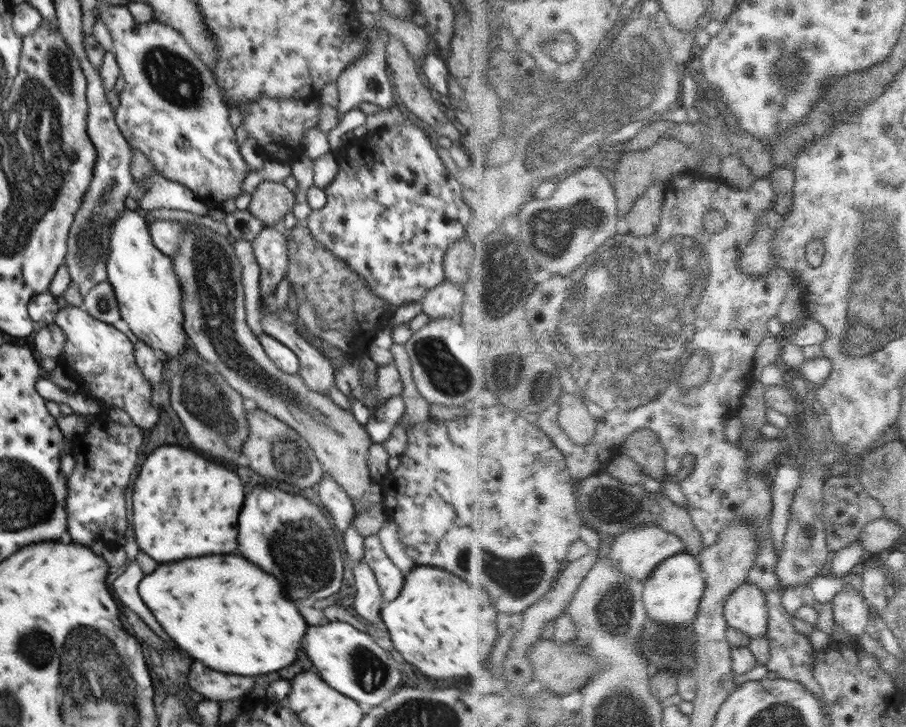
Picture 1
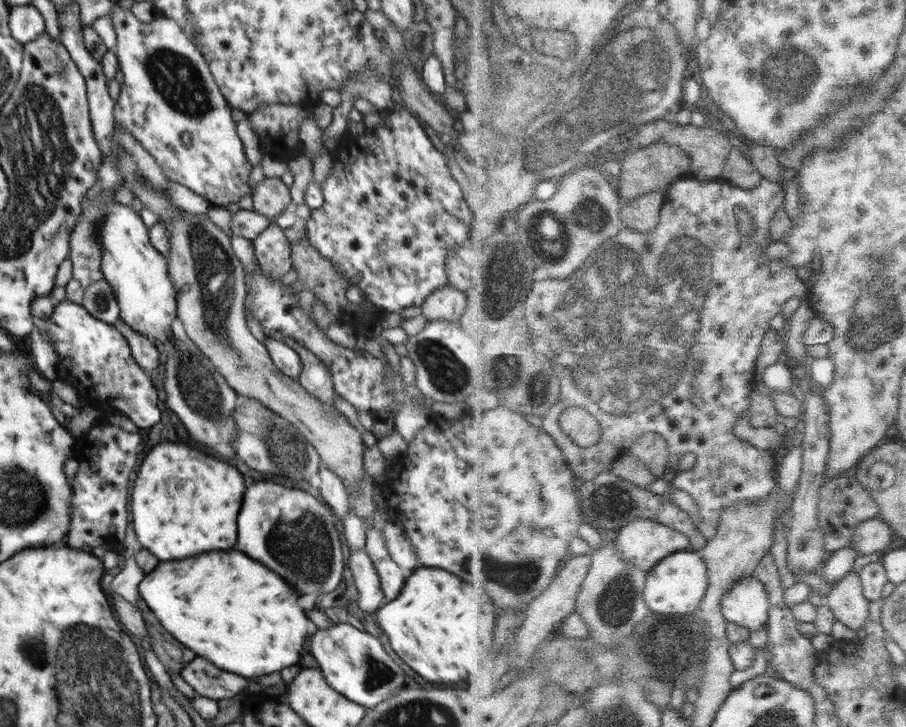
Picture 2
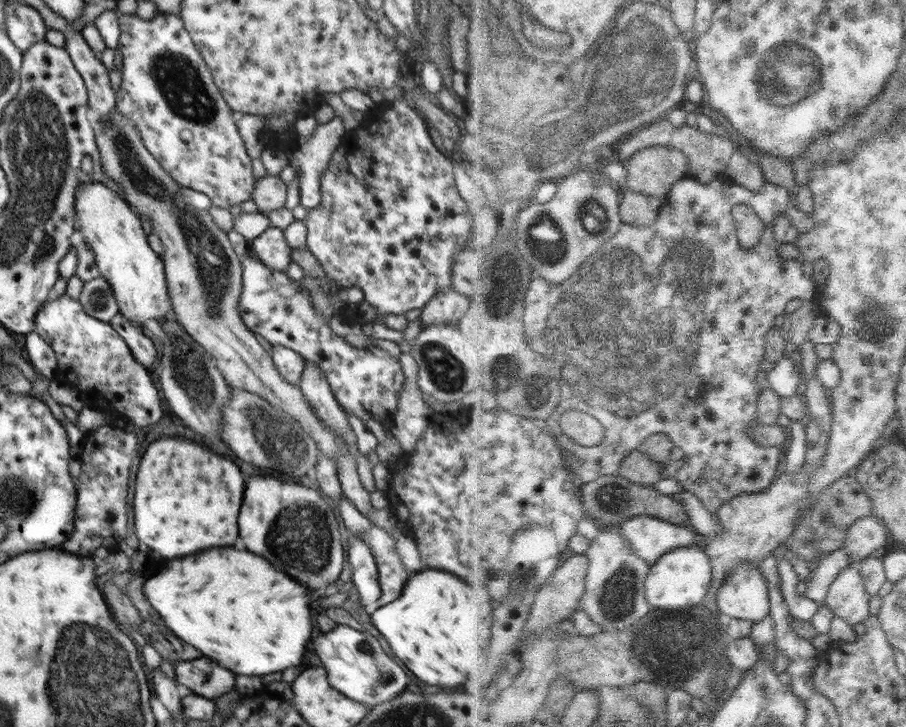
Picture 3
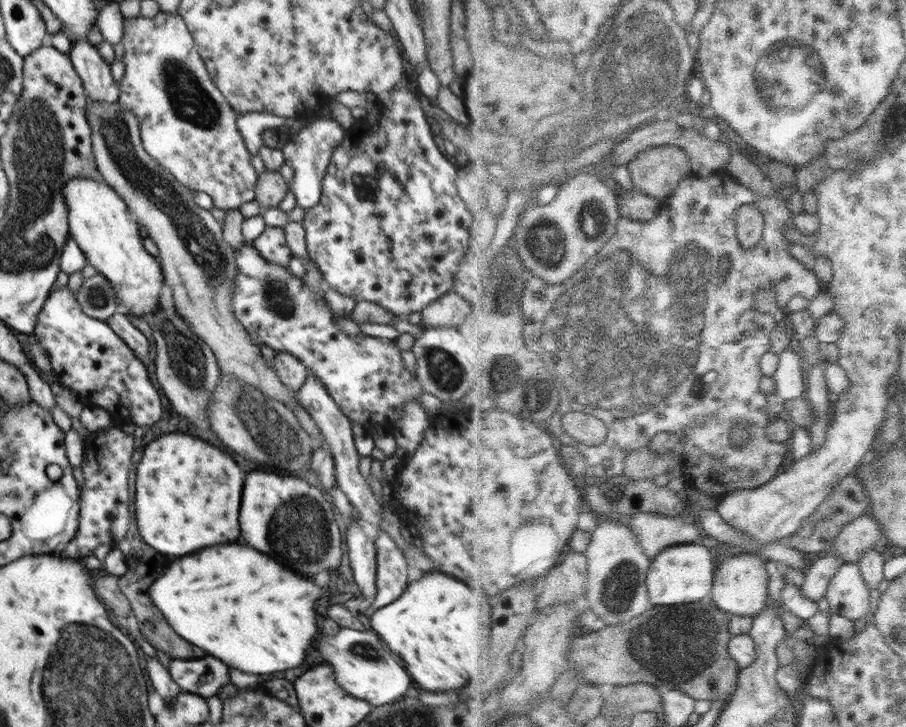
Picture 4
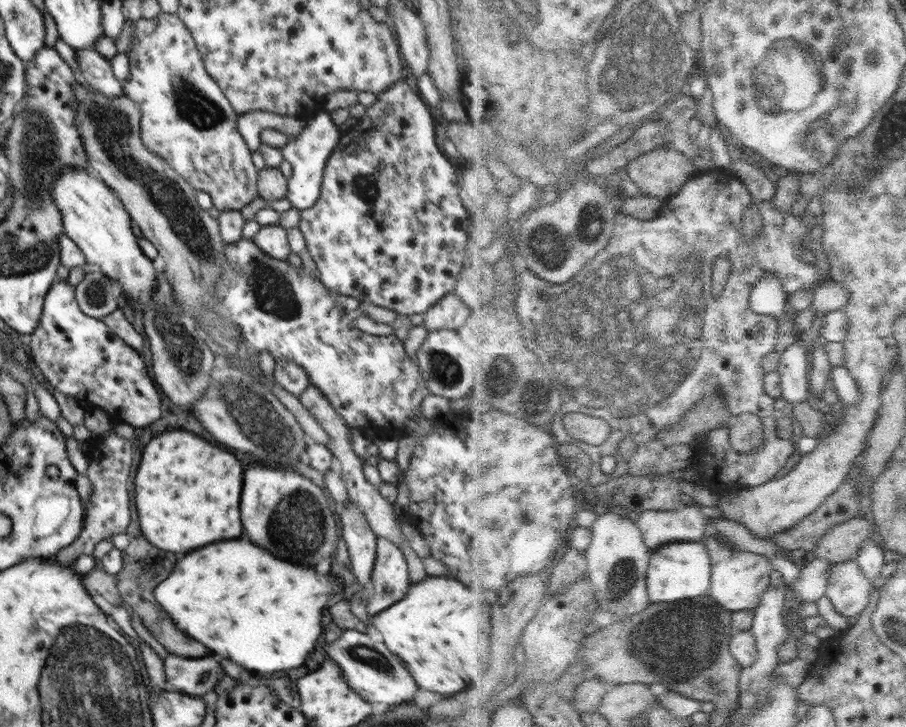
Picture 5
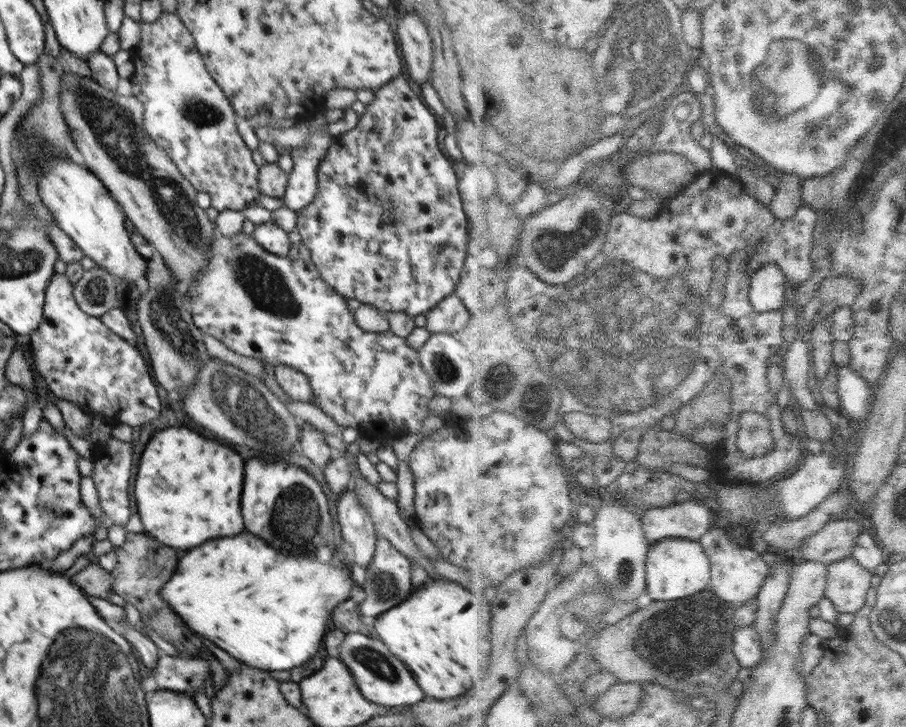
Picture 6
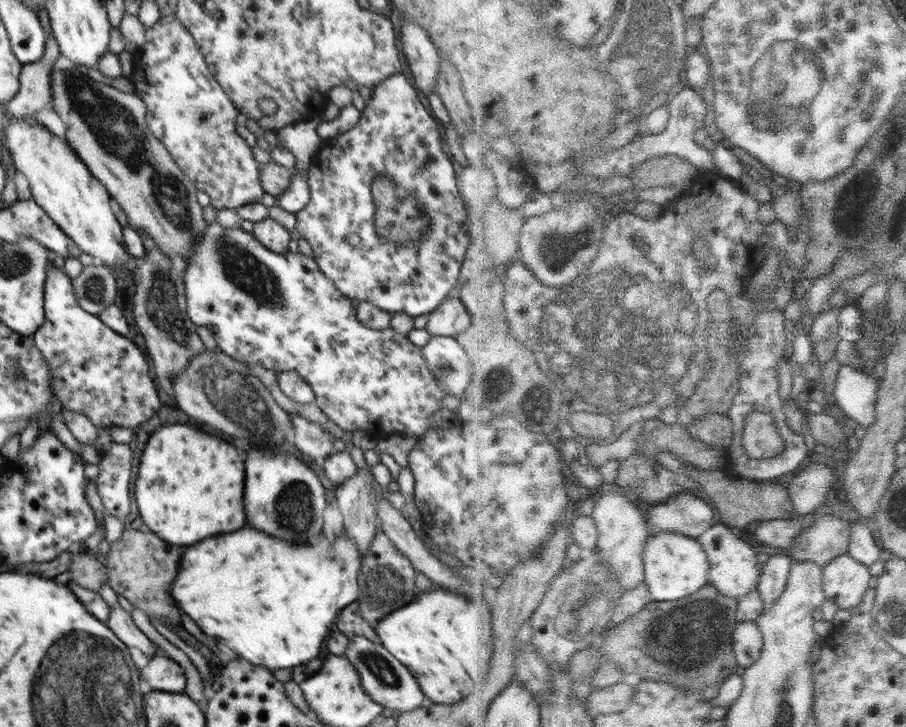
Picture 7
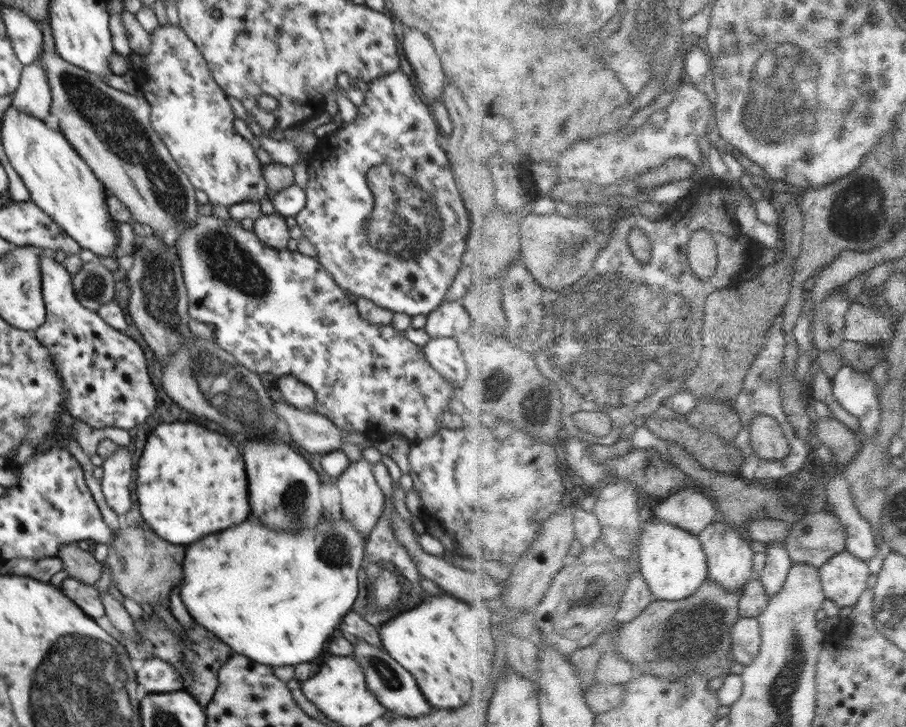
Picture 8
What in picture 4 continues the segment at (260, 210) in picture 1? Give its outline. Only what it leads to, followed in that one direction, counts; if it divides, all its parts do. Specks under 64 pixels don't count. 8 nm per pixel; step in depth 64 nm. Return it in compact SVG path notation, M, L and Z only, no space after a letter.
M264 171L257 177L255 188L255 200L258 201L260 209L278 208L288 192L288 182L279 171Z

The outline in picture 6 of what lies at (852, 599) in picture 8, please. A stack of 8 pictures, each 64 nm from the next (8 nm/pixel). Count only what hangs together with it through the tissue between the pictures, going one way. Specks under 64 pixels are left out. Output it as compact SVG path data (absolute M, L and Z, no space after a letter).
M846 557L829 565L827 596L834 602L838 612L858 613L868 604L874 573L860 564L856 557Z

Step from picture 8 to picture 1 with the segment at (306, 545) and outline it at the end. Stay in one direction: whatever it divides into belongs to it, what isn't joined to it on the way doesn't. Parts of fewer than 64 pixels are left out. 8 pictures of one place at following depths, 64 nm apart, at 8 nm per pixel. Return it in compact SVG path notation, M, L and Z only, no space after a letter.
M212 554L188 558L184 562L160 564L152 574L140 580L138 592L155 616L161 634L166 632L196 660L224 674L250 677L278 672L290 666L296 660L302 638L310 628L294 602L282 594L284 588L280 580L236 554Z

